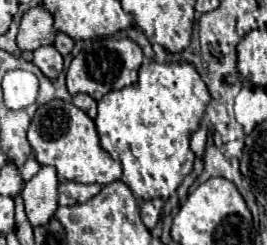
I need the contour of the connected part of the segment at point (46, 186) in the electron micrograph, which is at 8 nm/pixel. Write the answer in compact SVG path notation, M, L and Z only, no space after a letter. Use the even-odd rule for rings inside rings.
M42 166L40 172L24 184L22 190L26 216L32 226L48 224L58 208L58 178L56 168Z

